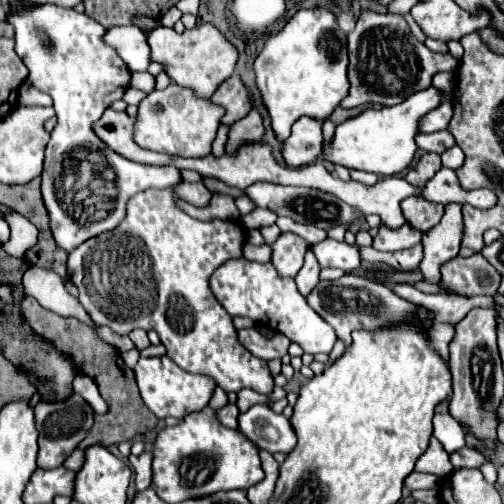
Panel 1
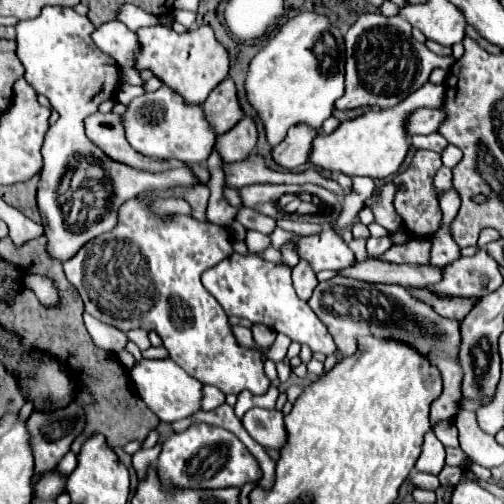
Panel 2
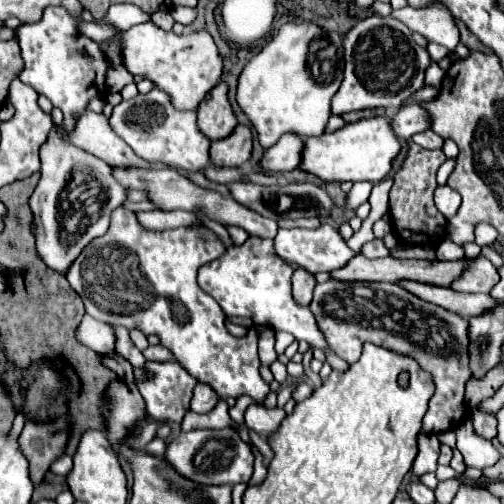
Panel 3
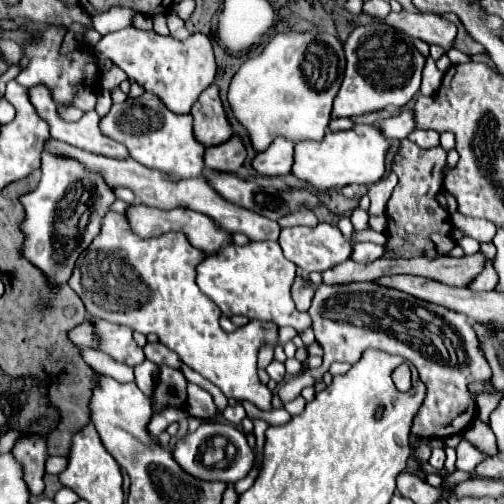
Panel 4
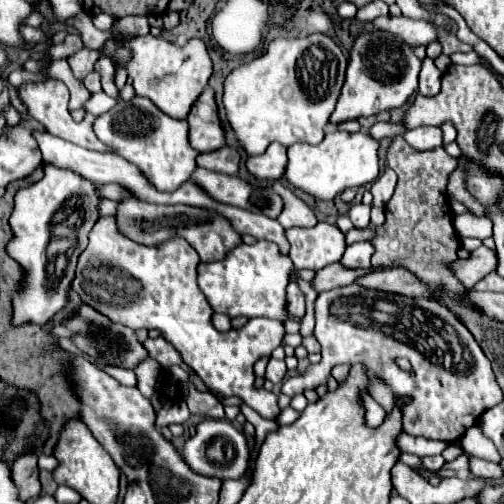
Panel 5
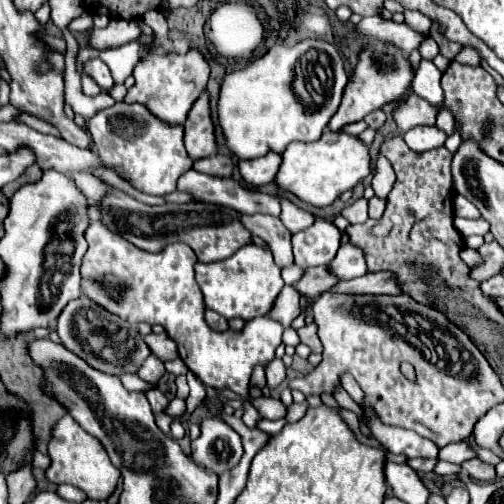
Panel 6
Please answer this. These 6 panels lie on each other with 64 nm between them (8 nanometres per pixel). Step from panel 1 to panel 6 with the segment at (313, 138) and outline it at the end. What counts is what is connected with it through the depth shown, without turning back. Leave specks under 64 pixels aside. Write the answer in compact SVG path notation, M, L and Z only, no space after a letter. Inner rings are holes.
M266 154L262 158L254 158L254 160L242 160L238 162L238 170L242 180L252 186L252 188L260 188L264 184L270 184L274 180L274 174L280 166L280 154Z

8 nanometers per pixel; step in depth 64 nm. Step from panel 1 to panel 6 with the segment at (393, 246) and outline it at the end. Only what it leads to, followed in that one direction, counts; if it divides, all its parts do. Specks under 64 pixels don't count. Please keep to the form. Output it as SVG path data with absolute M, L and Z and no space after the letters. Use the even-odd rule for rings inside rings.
M344 244L344 246L340 246L340 252L336 252L336 256L332 258L332 264L328 264L328 268L332 268L332 272L336 272L336 276L340 276L340 280L352 280L356 276L364 276L366 274L364 254L360 248L352 246L352 244Z

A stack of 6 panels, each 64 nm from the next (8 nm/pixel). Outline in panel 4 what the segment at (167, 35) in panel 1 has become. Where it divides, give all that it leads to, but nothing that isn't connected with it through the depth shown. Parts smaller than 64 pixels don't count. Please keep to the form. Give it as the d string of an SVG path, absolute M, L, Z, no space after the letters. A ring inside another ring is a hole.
M124 28L106 34L94 48L98 60L110 60L118 68L136 80L144 92L152 92L162 100L162 104L176 114L188 114L192 104L198 100L200 92L208 88L216 76L216 62L212 52L212 40L206 34L192 34L186 40L176 40L172 36L158 36L152 30Z

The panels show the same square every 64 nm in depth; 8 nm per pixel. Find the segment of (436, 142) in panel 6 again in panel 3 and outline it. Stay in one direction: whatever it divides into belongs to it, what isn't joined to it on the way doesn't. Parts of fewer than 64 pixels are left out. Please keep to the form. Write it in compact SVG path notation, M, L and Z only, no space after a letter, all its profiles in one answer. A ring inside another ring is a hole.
M424 130L424 132L418 132L412 136L412 142L416 142L418 146L422 148L428 148L428 150L434 150L434 148L442 148L442 138L436 136L432 130Z

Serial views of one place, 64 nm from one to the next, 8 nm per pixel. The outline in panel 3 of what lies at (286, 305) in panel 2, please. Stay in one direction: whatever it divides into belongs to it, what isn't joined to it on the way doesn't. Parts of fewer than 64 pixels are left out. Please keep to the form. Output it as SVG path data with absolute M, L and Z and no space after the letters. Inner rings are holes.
M249 237L242 246L226 248L226 252L220 258L204 264L198 270L198 286L220 304L220 308L224 310L228 318L246 316L254 324L270 326L274 330L286 330L294 334L296 340L306 340L314 348L322 348L326 352L326 360L330 362L332 369L346 371L349 364L332 352L328 352L324 336L316 328L316 320L312 312L306 306L298 306L294 302L292 284L290 284L292 272L294 272L294 266L278 256L272 240Z

